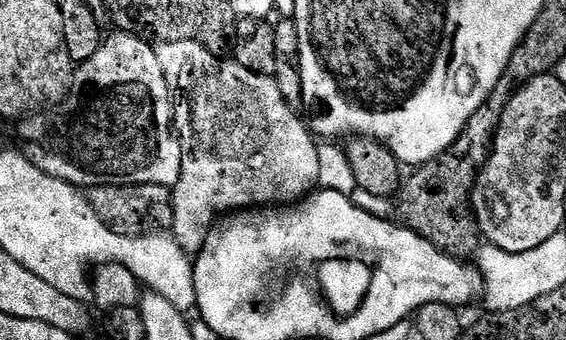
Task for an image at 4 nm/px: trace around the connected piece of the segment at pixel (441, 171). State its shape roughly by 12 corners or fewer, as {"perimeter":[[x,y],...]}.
{"perimeter":[[501,108],[395,192],[400,219],[441,249],[472,231],[468,194]]}

